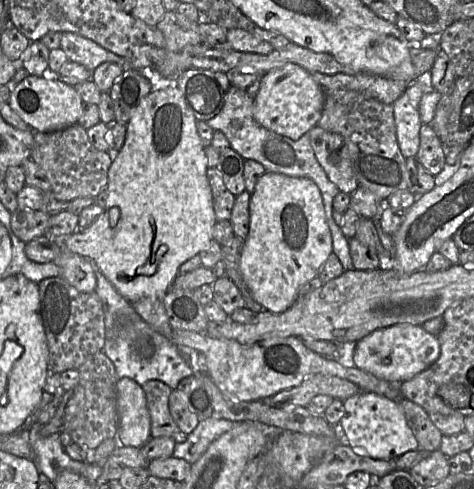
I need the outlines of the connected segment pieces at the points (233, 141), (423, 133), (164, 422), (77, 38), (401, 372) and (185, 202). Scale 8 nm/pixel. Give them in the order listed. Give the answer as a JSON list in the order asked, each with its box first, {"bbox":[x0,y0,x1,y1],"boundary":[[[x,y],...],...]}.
[{"bbox":[205,85,354,271],"boundary":[[[231,85],[225,94],[225,102],[220,113],[205,122],[214,131],[223,132],[230,143],[230,148],[245,160],[251,159],[261,163],[268,172],[312,180],[322,196],[326,220],[332,236],[332,253],[338,257],[345,271],[354,269],[349,252],[349,241],[332,216],[332,201],[340,191],[318,163],[310,144],[309,134],[305,133],[299,139],[292,140],[264,128],[254,119],[253,105],[254,99],[246,91]]]},{"bbox":[415,124,445,176],"boundary":[[[422,124],[419,132],[420,144],[415,158],[433,176],[445,166],[445,154],[441,142],[431,124]]]},{"bbox":[142,380,181,439],"boundary":[[[159,380],[147,381],[142,388],[150,414],[151,436],[166,436],[174,439],[181,431],[169,410],[169,396],[172,388]]]},{"bbox":[60,32,132,71],"boundary":[[[62,32],[60,49],[62,49],[64,51],[68,60],[82,64],[90,71],[94,71],[95,68],[97,68],[100,64],[102,64],[104,62],[117,63],[121,66],[123,66],[124,70],[127,68],[132,68],[129,66],[128,61],[125,58],[123,58],[122,56],[119,56],[119,55],[103,48],[102,46],[100,46],[93,40],[86,38],[77,33]]]},{"bbox":[353,323,440,382],"boundary":[[[410,323],[374,330],[356,342],[353,353],[355,367],[390,382],[403,382],[430,367],[440,355],[438,337],[427,332],[422,325]]]},{"bbox":[50,87,216,303],"boundary":[[[177,87],[152,91],[127,123],[124,146],[108,172],[104,212],[84,231],[50,237],[62,251],[68,250],[90,261],[93,269],[98,268],[130,303],[146,297],[161,298],[170,290],[180,265],[206,249],[213,240],[216,218],[206,176],[207,158],[196,121]]]}]

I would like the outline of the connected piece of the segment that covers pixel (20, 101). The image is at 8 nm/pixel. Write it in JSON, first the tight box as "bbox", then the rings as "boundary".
{"bbox":[8,75,83,132],"boundary":[[[28,75],[15,86],[8,104],[34,132],[53,132],[76,125],[83,113],[83,101],[74,86],[36,75]]]}

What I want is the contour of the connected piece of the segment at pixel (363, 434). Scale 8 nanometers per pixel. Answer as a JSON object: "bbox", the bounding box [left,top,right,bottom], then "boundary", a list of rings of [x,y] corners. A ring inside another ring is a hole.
{"bbox":[338,391,419,459],"boundary":[[[361,391],[343,401],[345,415],[338,423],[339,433],[345,442],[362,455],[375,459],[397,459],[419,449],[418,441],[410,428],[398,401],[374,392]]]}

